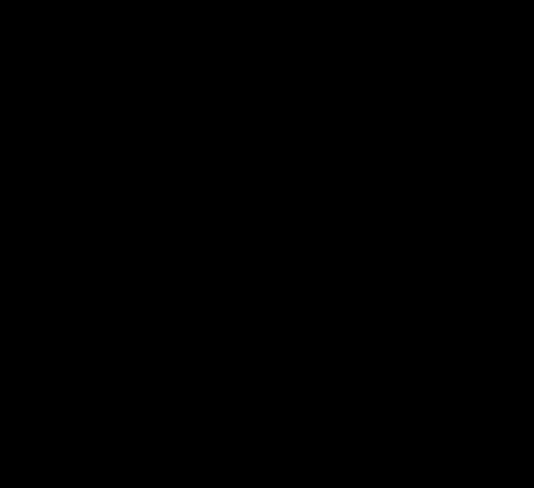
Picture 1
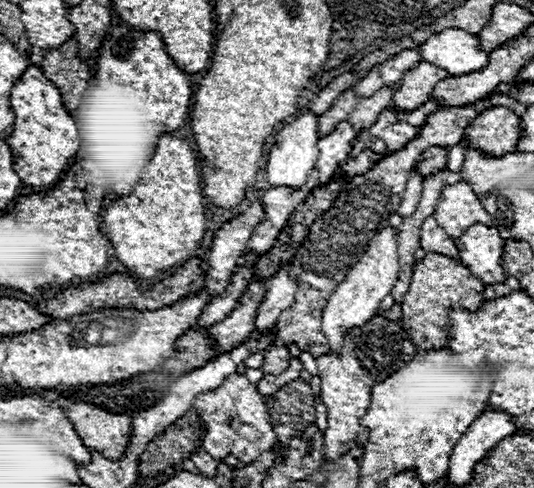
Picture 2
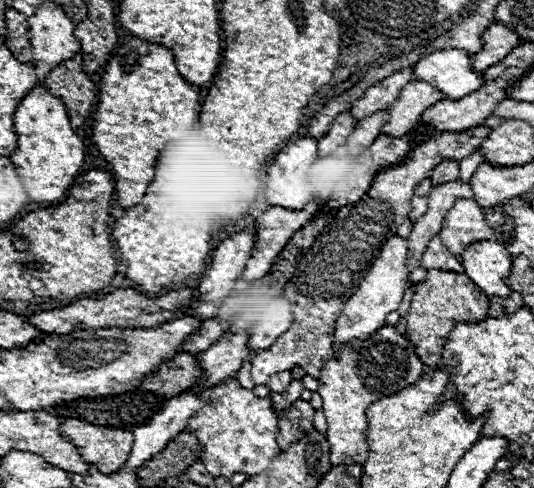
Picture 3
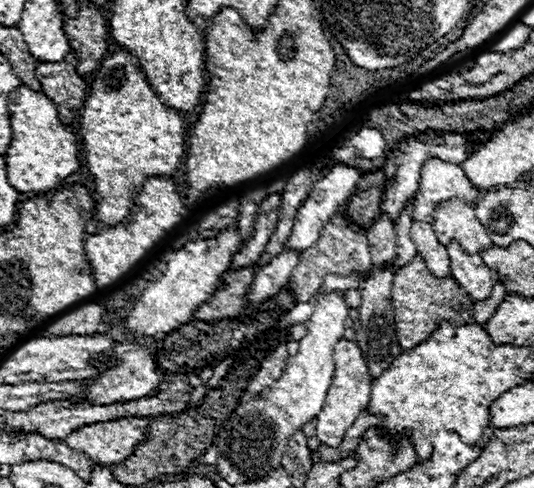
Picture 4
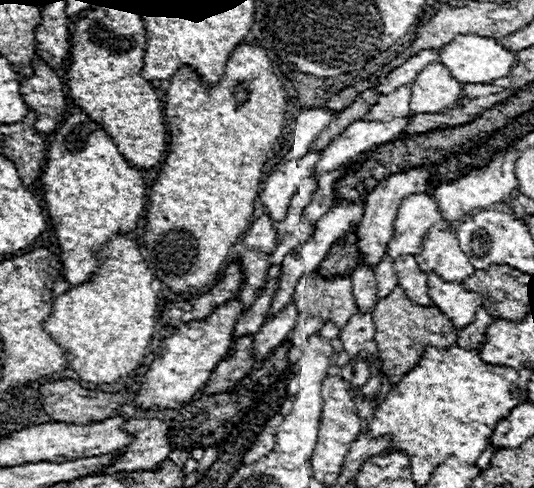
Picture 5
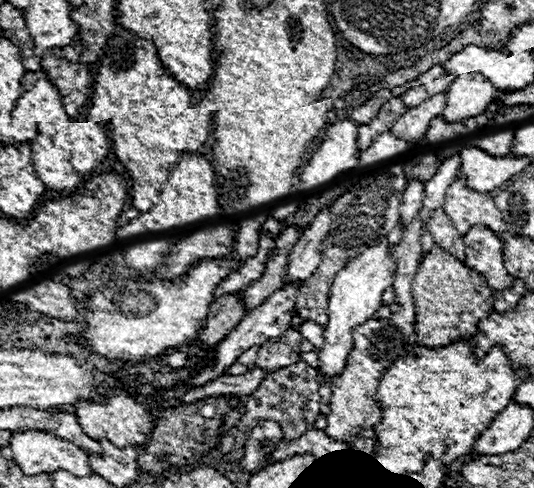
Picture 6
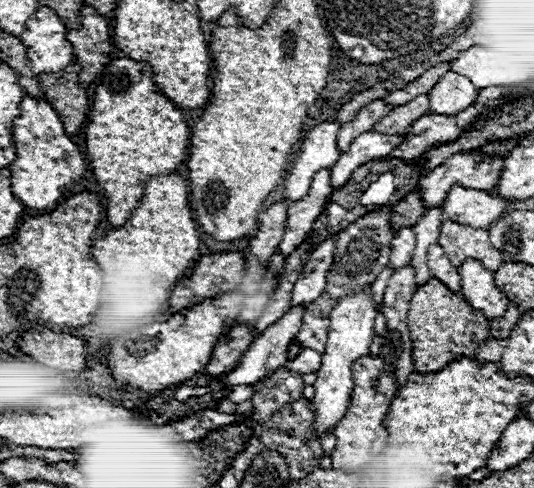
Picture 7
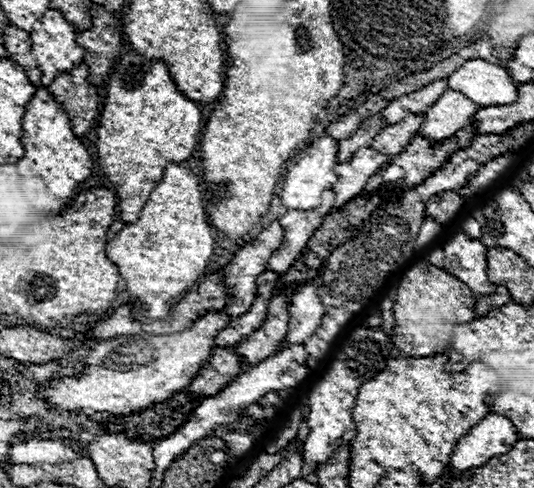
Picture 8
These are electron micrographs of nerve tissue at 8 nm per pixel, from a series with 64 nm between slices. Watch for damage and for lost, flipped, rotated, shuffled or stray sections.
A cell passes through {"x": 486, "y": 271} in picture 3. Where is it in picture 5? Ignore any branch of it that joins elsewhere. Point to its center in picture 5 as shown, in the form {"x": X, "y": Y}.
{"x": 452, "y": 300}

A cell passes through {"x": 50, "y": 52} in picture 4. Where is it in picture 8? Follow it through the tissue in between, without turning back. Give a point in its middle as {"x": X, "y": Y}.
{"x": 54, "y": 42}

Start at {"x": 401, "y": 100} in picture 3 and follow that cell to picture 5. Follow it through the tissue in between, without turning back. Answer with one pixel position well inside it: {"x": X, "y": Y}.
{"x": 434, "y": 90}

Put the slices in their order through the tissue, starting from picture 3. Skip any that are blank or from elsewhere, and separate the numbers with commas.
3, 2, 8, 6, 7, 4, 5

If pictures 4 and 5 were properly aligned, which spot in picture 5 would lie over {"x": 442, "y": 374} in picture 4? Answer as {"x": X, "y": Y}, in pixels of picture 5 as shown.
{"x": 432, "y": 401}

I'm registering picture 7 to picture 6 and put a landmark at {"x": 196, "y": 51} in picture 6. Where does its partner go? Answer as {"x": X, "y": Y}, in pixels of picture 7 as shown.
{"x": 196, "y": 68}

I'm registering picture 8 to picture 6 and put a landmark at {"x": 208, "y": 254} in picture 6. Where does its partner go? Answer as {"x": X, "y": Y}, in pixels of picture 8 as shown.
{"x": 213, "y": 304}

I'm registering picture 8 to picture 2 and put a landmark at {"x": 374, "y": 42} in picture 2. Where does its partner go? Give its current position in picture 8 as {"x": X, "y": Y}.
{"x": 390, "y": 71}

